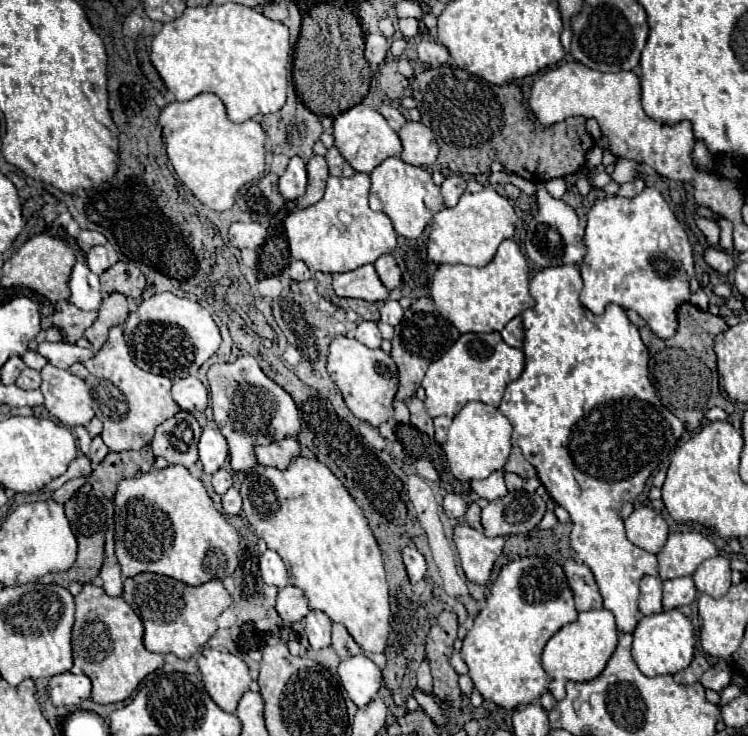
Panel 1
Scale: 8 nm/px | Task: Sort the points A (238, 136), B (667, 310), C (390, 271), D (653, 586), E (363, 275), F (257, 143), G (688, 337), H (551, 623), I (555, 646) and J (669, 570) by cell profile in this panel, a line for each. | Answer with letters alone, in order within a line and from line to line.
A F
B
C
D
E
G
H
I
J

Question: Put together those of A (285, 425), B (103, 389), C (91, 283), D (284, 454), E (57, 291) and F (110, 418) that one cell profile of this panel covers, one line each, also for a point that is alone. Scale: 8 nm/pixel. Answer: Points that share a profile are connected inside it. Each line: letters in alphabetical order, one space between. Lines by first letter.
A
B F
C
D
E

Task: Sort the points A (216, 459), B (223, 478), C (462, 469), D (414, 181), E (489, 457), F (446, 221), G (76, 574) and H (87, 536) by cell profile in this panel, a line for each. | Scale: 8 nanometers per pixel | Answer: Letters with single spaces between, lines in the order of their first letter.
A
B
C E
D
F
G H

